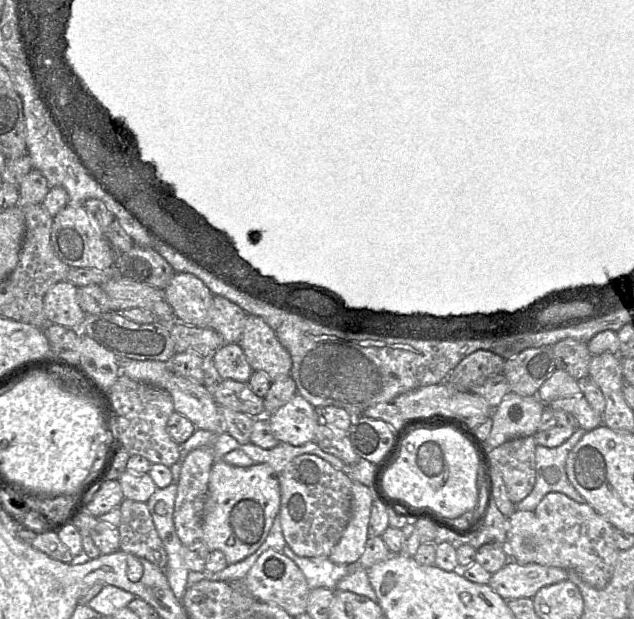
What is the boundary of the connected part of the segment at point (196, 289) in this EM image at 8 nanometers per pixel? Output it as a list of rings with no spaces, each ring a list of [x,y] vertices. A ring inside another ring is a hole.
[[[175,273],[164,289],[175,319],[189,326],[210,327],[210,308],[214,295],[191,273]]]

